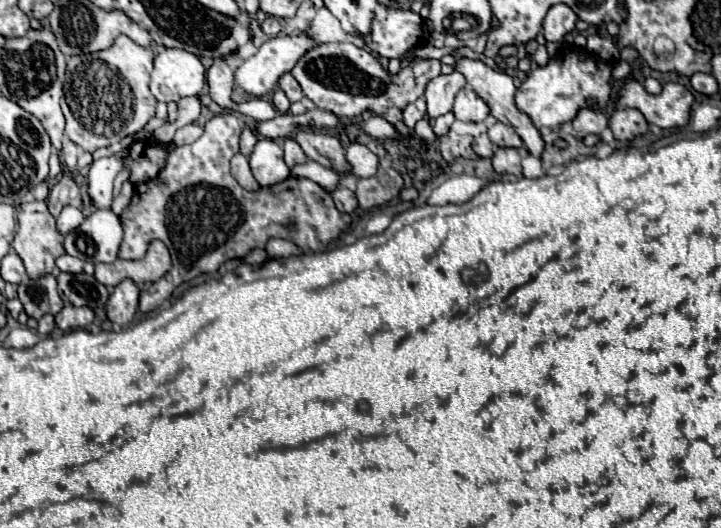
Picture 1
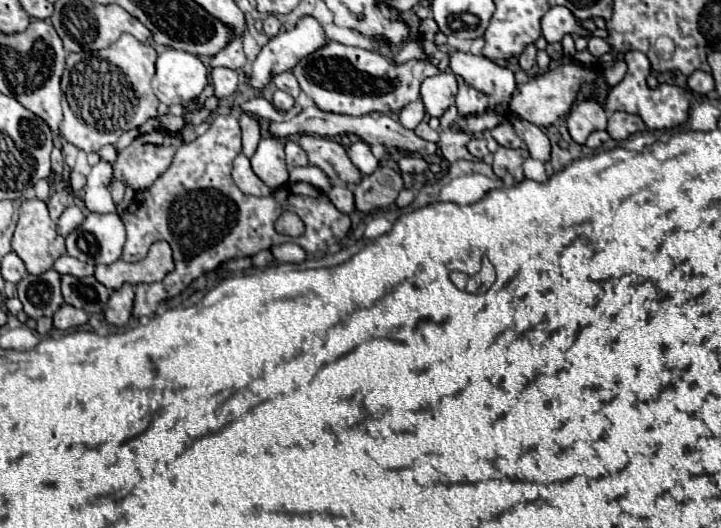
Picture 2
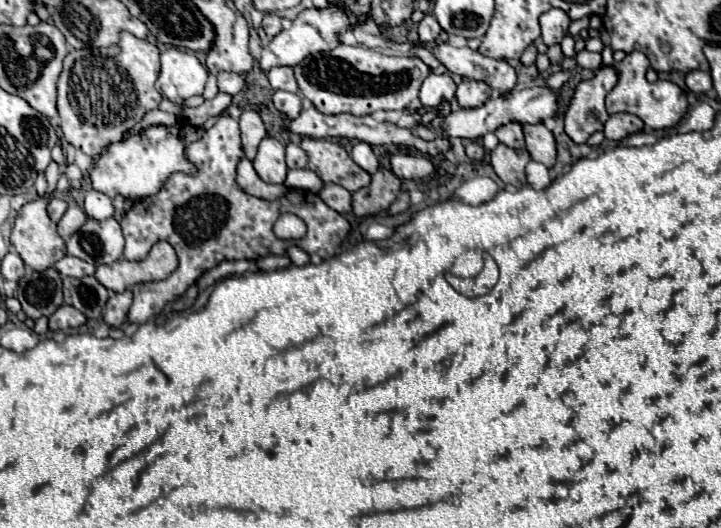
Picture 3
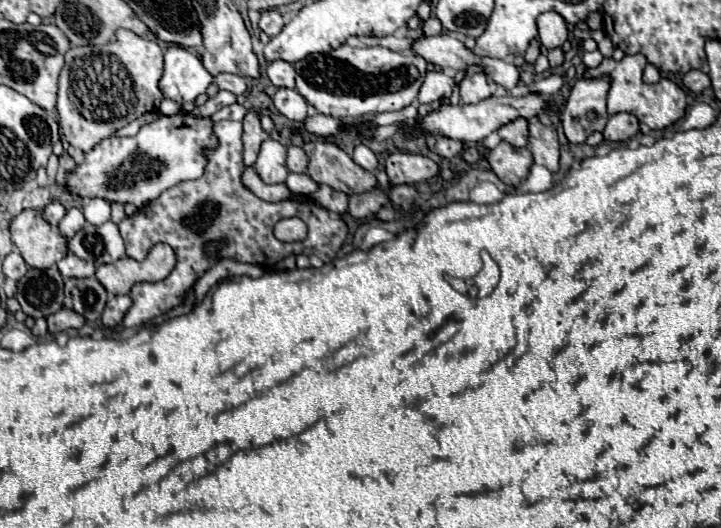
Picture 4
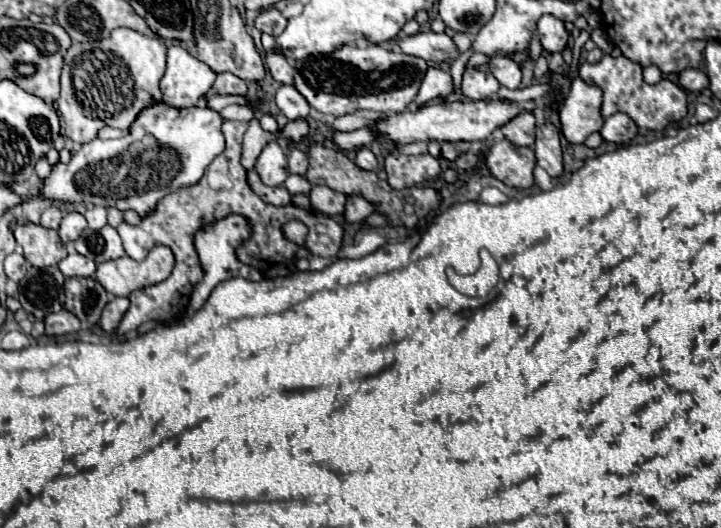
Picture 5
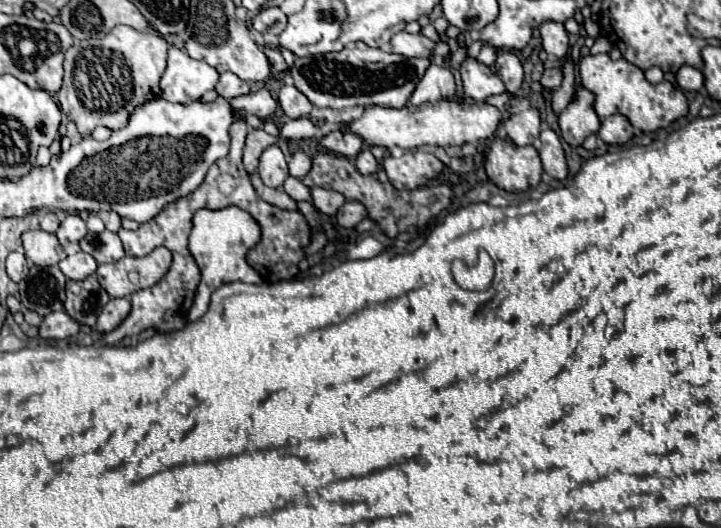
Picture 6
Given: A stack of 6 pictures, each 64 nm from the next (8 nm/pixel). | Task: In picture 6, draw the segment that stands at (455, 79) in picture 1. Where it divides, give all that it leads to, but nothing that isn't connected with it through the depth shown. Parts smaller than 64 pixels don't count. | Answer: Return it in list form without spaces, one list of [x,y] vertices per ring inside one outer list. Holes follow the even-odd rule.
[[[430,64],[424,78],[416,86],[410,102],[414,106],[420,106],[424,102],[436,102],[442,98],[452,98],[454,92],[456,92],[456,82],[454,82],[452,72],[446,66]]]

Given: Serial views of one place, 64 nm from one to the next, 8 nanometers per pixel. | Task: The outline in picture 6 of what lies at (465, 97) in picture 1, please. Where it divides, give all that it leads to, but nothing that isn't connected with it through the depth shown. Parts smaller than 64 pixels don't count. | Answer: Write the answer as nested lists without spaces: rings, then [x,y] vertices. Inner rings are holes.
[[[466,58],[462,62],[460,74],[462,74],[464,92],[472,100],[484,100],[488,96],[494,96],[506,90],[502,80],[488,66],[476,62],[474,58]]]

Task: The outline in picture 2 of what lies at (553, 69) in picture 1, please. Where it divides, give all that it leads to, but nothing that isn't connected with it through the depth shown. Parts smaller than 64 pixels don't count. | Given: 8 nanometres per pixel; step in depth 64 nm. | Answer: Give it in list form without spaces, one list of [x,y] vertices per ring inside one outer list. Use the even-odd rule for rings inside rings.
[[[574,60],[570,62],[562,62],[558,64],[556,68],[550,68],[548,72],[544,74],[538,74],[534,78],[530,78],[526,84],[522,84],[520,88],[516,88],[514,96],[512,96],[512,102],[510,102],[510,110],[514,114],[518,114],[520,118],[540,126],[540,128],[546,128],[550,124],[554,124],[556,120],[560,118],[566,118],[572,110],[572,104],[576,102],[578,94],[580,94],[580,88],[582,84],[592,84],[596,82],[598,74],[600,74],[600,66],[594,66],[594,68],[586,68],[582,66],[580,62],[576,64]]]

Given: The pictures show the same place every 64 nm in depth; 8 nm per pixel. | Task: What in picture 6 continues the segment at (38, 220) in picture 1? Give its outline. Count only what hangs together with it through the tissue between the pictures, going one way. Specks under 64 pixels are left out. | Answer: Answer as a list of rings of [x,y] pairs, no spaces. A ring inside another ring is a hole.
[[[28,230],[20,236],[26,258],[36,266],[56,266],[60,260],[66,258],[66,252],[58,238],[44,230]]]

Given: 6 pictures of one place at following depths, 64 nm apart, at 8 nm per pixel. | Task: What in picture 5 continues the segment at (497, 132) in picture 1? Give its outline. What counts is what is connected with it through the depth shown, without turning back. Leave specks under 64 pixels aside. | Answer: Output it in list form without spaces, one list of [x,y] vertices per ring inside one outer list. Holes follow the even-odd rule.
[[[524,112],[512,118],[508,124],[502,126],[502,134],[516,146],[532,146],[534,144],[534,116]]]

